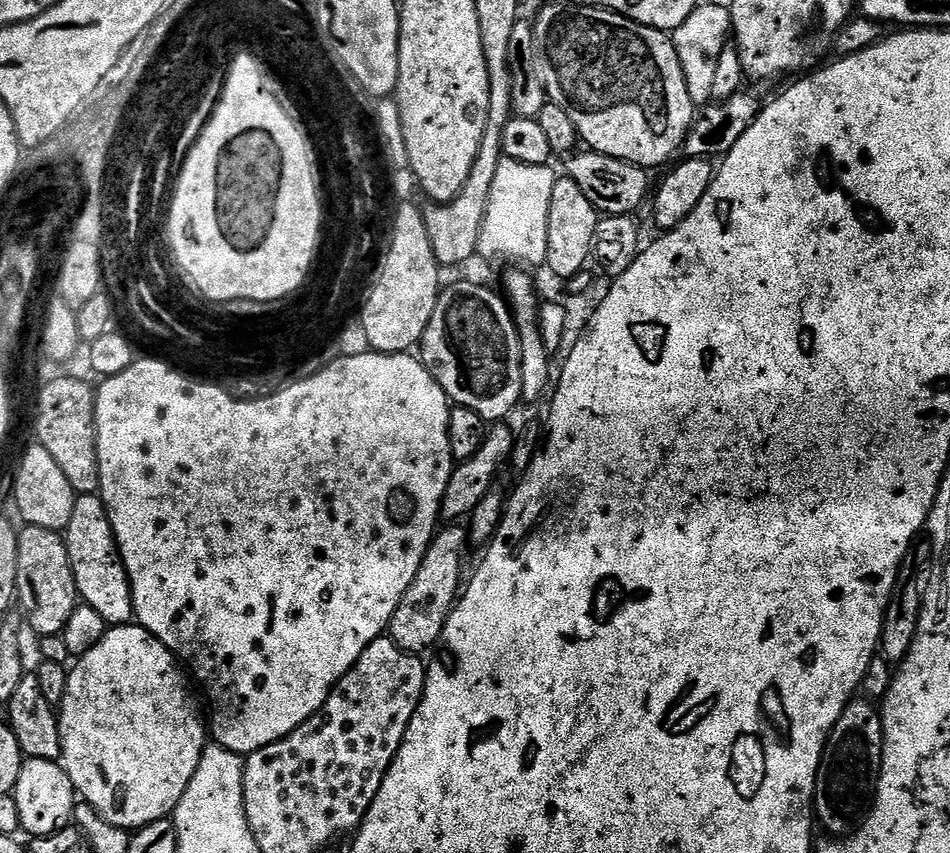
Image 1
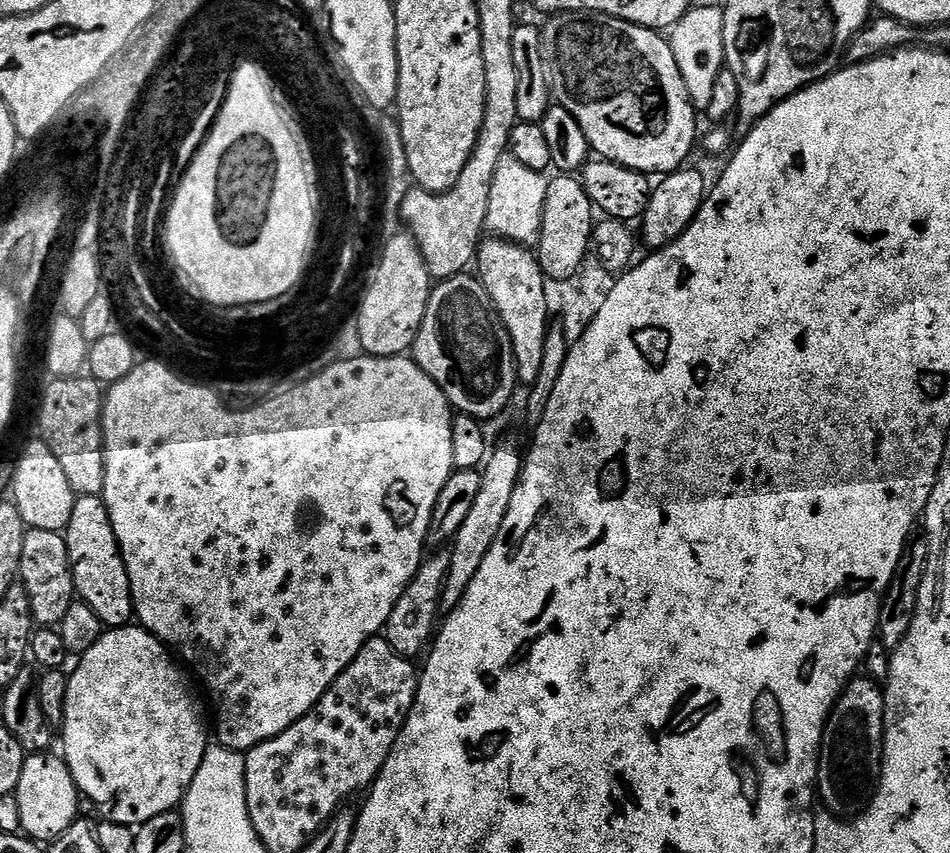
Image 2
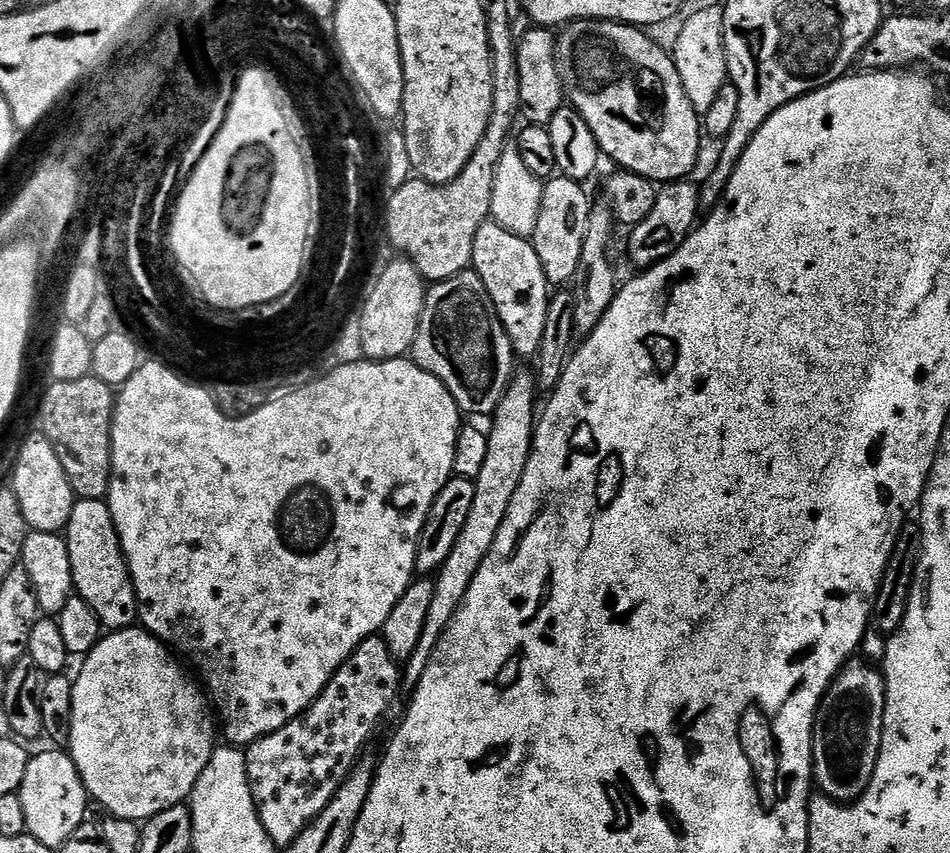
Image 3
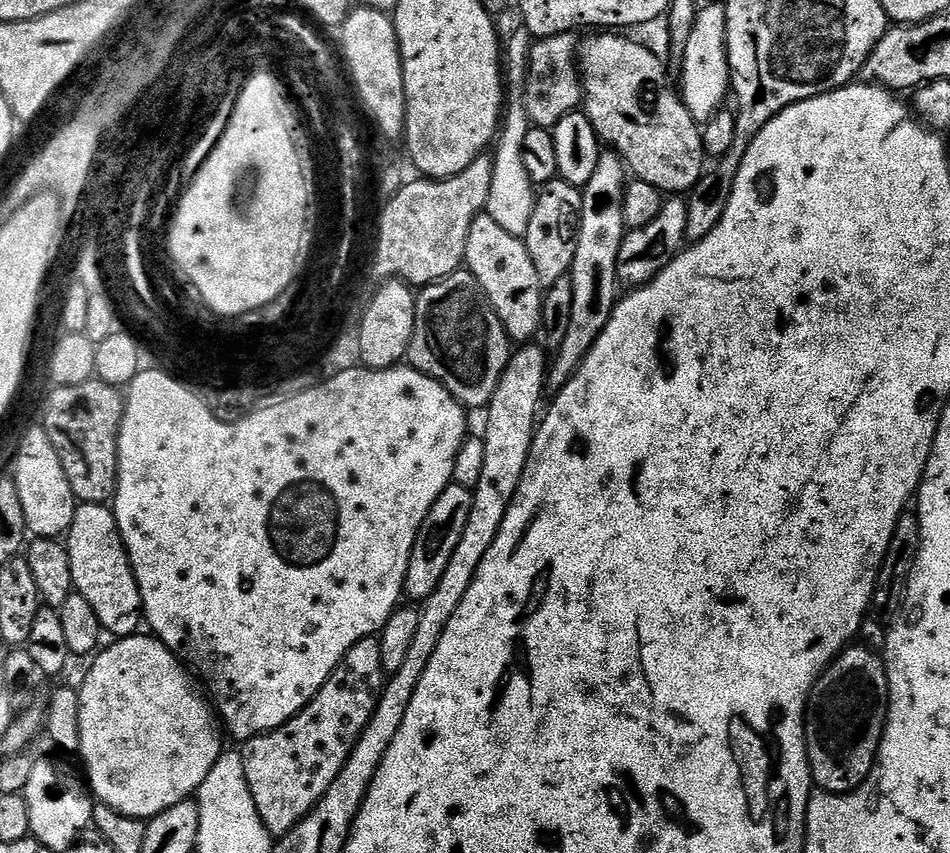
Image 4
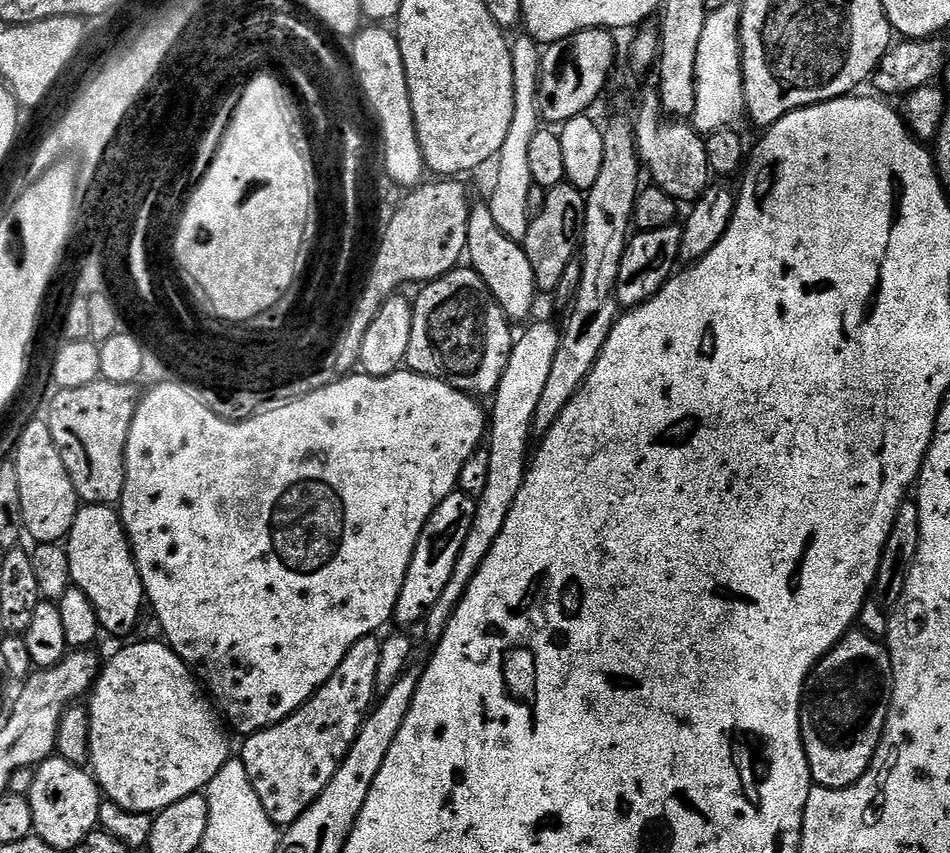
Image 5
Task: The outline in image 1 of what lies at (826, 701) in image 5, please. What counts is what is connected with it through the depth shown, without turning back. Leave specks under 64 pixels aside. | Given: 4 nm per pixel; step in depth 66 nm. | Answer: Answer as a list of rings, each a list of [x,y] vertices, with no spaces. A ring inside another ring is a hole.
[[[853,698],[828,736],[816,775],[814,816],[829,837],[851,837],[868,816],[876,800],[883,749],[884,722],[877,705],[867,698]]]

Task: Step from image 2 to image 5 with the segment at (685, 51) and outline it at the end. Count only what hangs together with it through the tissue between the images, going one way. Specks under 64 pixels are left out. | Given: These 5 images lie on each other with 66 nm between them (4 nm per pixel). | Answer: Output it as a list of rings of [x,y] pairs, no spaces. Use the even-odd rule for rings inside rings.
[[[732,3],[722,6],[722,10],[709,12],[706,24],[702,26],[701,38],[698,41],[696,65],[694,66],[696,85],[694,86],[694,110],[690,123],[697,132],[707,134],[720,128],[732,128],[739,116],[745,115],[744,107],[744,77],[740,67],[740,6]]]

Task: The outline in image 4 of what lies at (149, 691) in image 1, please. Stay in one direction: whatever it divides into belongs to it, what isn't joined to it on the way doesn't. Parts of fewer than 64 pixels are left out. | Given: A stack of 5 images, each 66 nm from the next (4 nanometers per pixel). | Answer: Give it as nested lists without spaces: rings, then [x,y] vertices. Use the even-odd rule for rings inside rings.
[[[137,634],[113,639],[111,643],[109,648],[101,647],[91,657],[92,665],[84,681],[78,684],[78,756],[84,759],[83,775],[87,787],[99,803],[110,806],[123,816],[147,822],[162,814],[162,810],[170,810],[170,806],[195,797],[202,782],[206,782],[206,774],[214,770],[214,762],[220,757],[221,729],[213,705],[201,689],[200,693],[192,685],[189,669],[161,640],[151,634]]]

